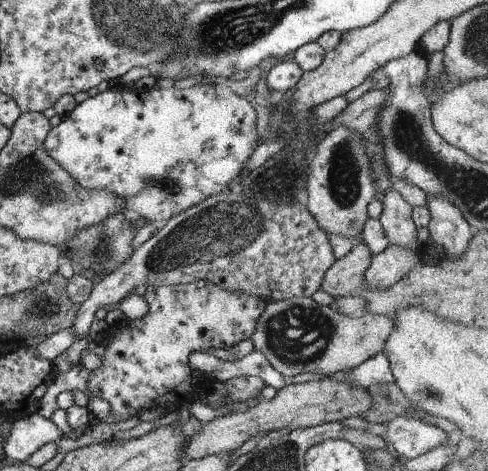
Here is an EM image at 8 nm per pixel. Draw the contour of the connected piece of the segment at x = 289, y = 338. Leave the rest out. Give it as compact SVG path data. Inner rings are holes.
M293 297L285 300L267 301L257 316L257 324L249 334L249 340L255 352L263 354L273 370L277 370L288 382L300 380L306 376L329 376L333 372L345 372L361 362L371 358L382 350L383 343L391 334L393 322L385 315L364 313L357 317L342 315L331 306L322 306L310 297Z

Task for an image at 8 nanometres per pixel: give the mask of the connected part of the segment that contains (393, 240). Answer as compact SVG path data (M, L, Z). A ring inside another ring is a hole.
M391 187L382 193L382 210L378 220L391 246L409 248L416 243L416 228L410 218L411 210L412 206Z

